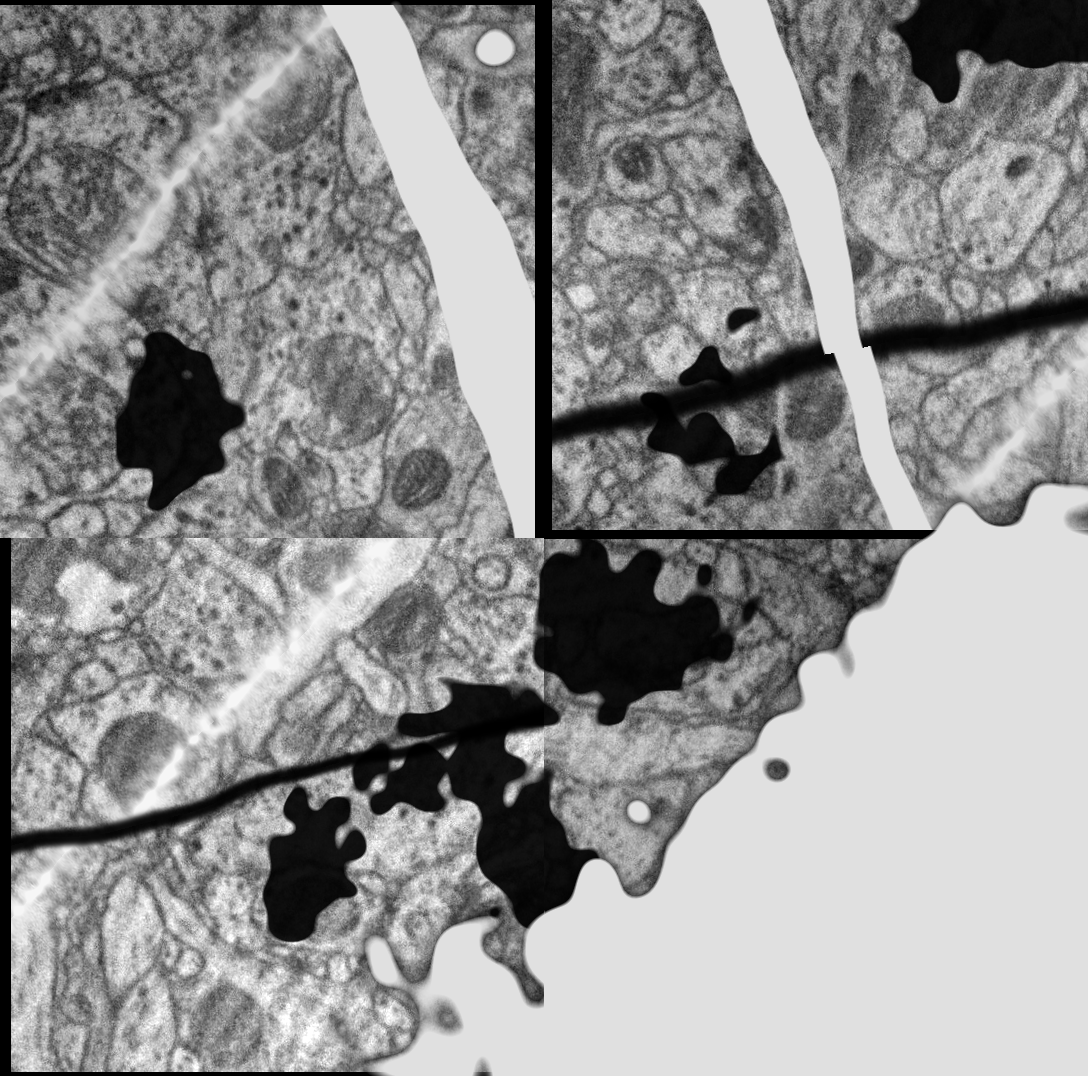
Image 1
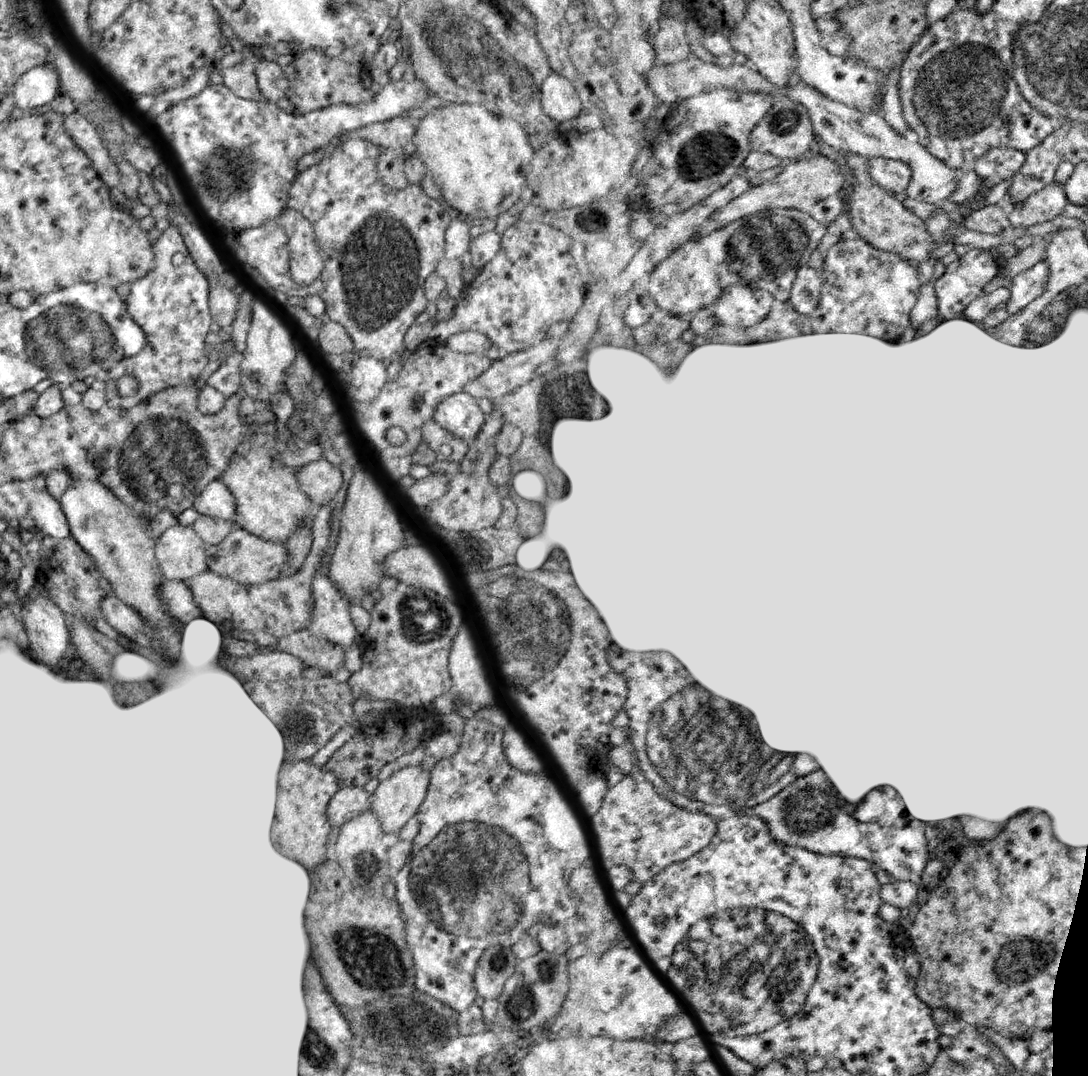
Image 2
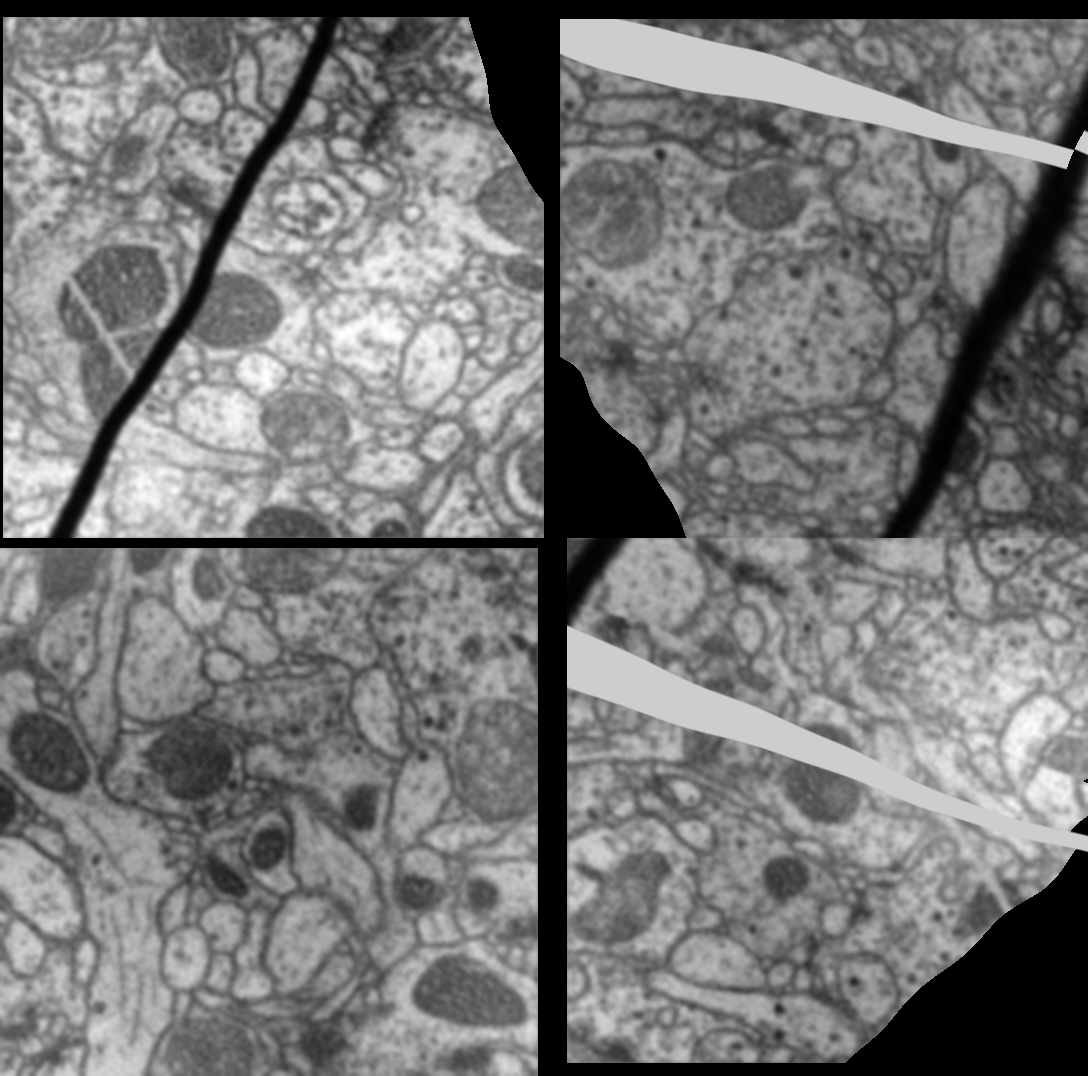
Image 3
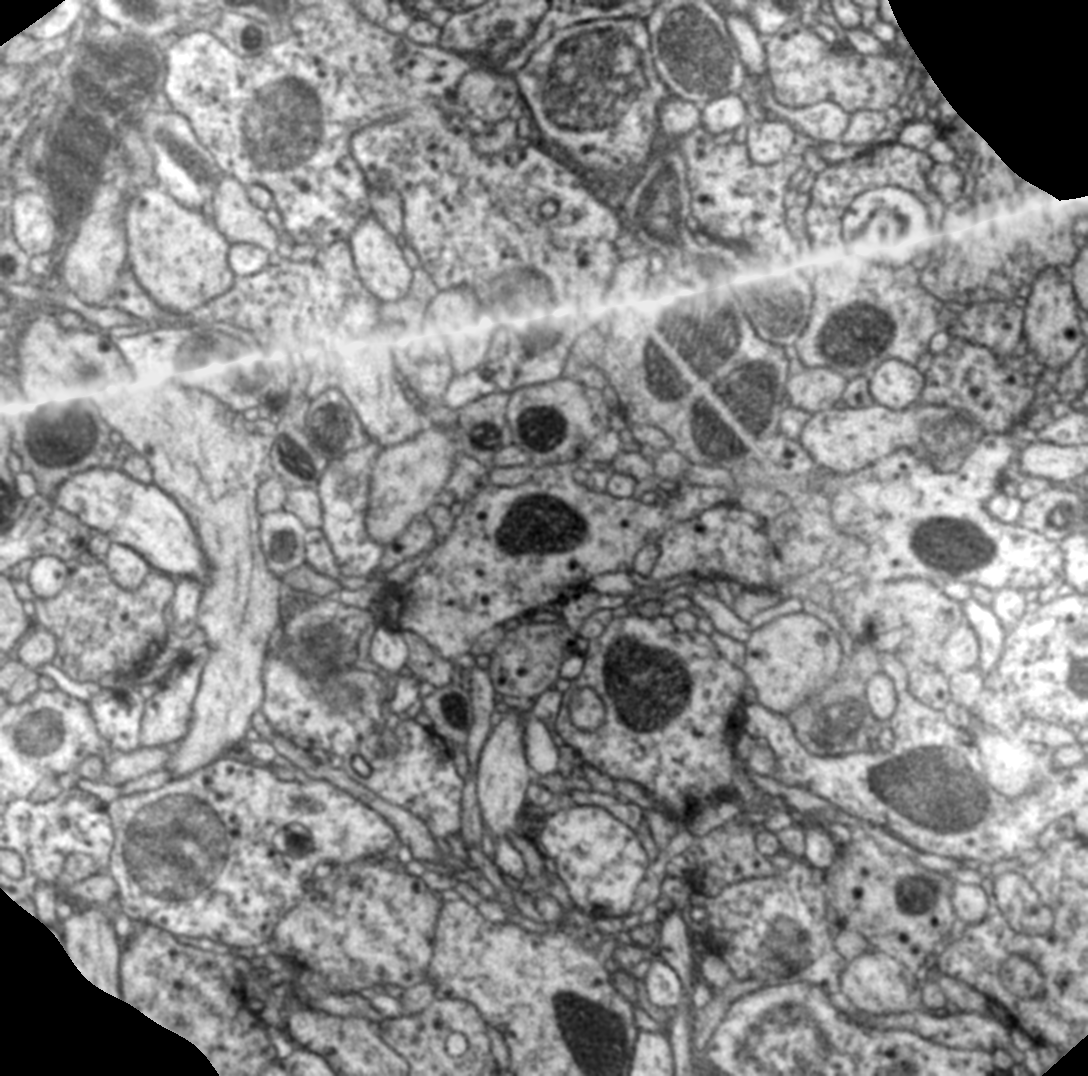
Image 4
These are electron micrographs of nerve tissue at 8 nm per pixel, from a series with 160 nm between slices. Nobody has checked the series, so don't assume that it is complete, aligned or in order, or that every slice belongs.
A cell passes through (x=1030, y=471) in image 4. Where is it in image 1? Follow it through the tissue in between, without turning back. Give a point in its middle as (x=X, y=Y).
(x=619, y=230)

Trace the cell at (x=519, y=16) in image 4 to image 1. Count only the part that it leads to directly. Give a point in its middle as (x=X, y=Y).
(x=177, y=287)

